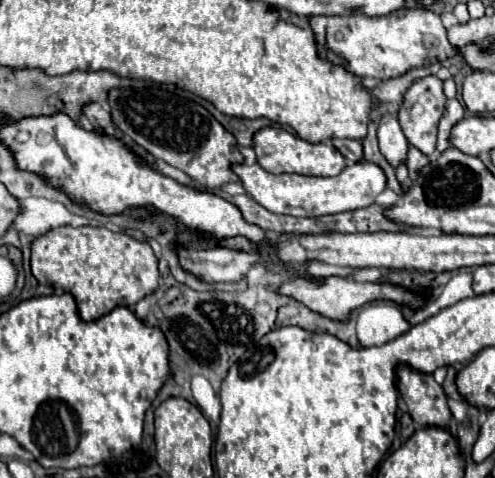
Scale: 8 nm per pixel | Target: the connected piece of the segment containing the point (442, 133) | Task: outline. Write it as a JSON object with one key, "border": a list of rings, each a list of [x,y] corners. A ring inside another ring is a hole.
{"border":[[[453,98],[453,100],[447,100],[445,104],[445,114],[439,122],[439,140],[437,140],[437,152],[445,152],[451,142],[449,142],[449,136],[451,136],[451,128],[463,120],[463,106]]]}

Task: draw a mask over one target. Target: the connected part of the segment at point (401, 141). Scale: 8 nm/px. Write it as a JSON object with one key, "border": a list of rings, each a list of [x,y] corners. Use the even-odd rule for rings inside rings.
{"border":[[[391,118],[387,122],[381,122],[377,126],[377,136],[379,136],[379,148],[383,152],[383,156],[387,158],[387,162],[397,168],[401,164],[407,162],[407,148],[409,142],[397,122],[397,118]]]}

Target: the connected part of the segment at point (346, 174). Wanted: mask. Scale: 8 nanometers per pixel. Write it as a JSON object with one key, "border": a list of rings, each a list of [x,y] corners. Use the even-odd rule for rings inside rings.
{"border":[[[257,162],[253,166],[233,164],[231,170],[239,176],[239,182],[243,184],[245,192],[257,204],[261,204],[263,208],[275,214],[289,214],[289,216],[303,216],[303,218],[317,218],[317,216],[339,214],[339,212],[371,206],[387,186],[383,170],[371,162],[351,164],[333,178],[315,178],[315,176],[301,176],[301,174],[275,176],[265,168],[261,168]]]}

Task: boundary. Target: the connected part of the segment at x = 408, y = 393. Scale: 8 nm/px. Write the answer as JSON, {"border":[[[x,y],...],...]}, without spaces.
{"border":[[[405,366],[397,370],[397,388],[407,402],[409,414],[417,426],[449,428],[451,412],[447,408],[447,396],[431,374],[419,374]]]}

